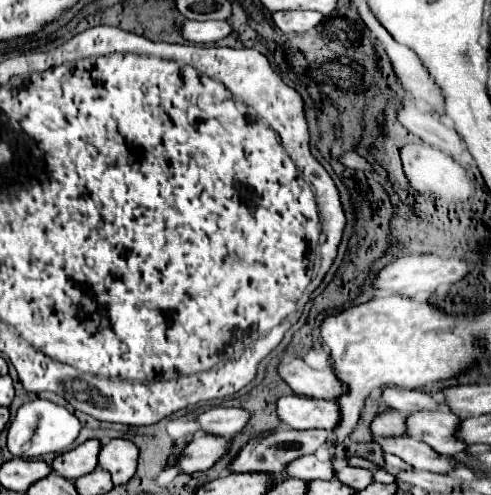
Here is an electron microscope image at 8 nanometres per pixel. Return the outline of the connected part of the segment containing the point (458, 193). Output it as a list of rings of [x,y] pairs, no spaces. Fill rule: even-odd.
[[[407,143],[405,147],[401,147],[401,161],[409,187],[425,199],[433,199],[435,203],[459,203],[469,199],[475,191],[467,171],[447,151],[425,143]]]

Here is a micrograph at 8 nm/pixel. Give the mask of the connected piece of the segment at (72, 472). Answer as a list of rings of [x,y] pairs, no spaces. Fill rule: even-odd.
[[[91,439],[91,441],[85,441],[83,445],[63,453],[63,455],[57,455],[51,463],[53,471],[63,475],[65,479],[79,479],[83,475],[87,475],[89,471],[95,469],[97,465],[97,453],[99,453],[99,441]]]

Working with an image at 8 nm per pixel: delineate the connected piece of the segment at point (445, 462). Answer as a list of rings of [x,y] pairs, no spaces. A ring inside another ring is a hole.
[[[399,435],[399,437],[373,437],[375,443],[381,445],[385,453],[393,453],[401,457],[405,463],[409,463],[413,469],[425,469],[433,473],[447,473],[453,469],[457,463],[451,457],[437,455],[427,443],[419,443],[417,439],[409,435]]]

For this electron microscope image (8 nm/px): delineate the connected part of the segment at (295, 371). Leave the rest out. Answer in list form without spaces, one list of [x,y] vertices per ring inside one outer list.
[[[291,359],[287,363],[279,363],[277,375],[299,395],[317,397],[317,399],[337,399],[345,387],[333,375],[331,367],[323,371],[315,371],[305,365],[303,359]]]

